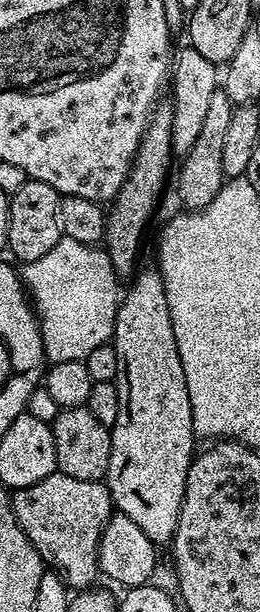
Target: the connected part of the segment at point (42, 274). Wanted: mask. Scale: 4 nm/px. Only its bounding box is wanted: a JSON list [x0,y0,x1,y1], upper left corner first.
[20,235,120,364]

